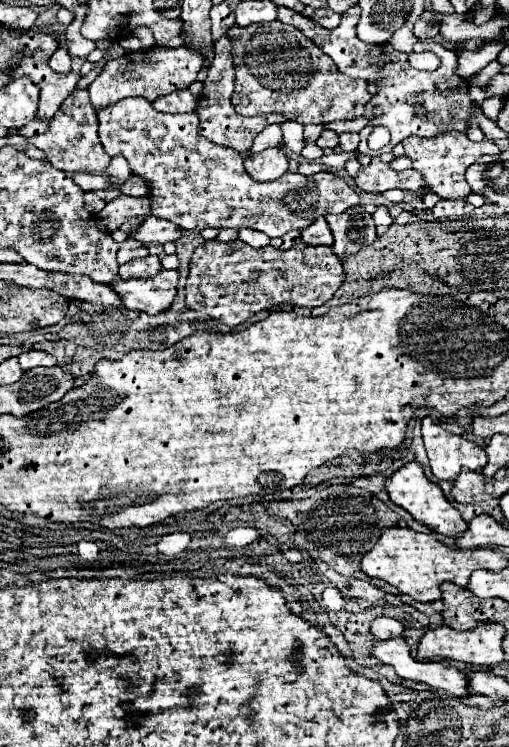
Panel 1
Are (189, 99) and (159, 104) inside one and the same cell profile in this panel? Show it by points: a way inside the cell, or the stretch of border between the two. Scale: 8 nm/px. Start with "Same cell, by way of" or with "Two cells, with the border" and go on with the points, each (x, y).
Same cell, by way of (179, 105), (161, 105)

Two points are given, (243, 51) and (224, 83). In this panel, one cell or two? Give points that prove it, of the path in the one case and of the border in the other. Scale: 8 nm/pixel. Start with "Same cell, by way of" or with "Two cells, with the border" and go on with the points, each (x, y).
Two cells, with the border (228, 34), (233, 41), (232, 57), (233, 64), (235, 67), (235, 87), (232, 95), (232, 105), (234, 105), (236, 113), (248, 117), (270, 113)

